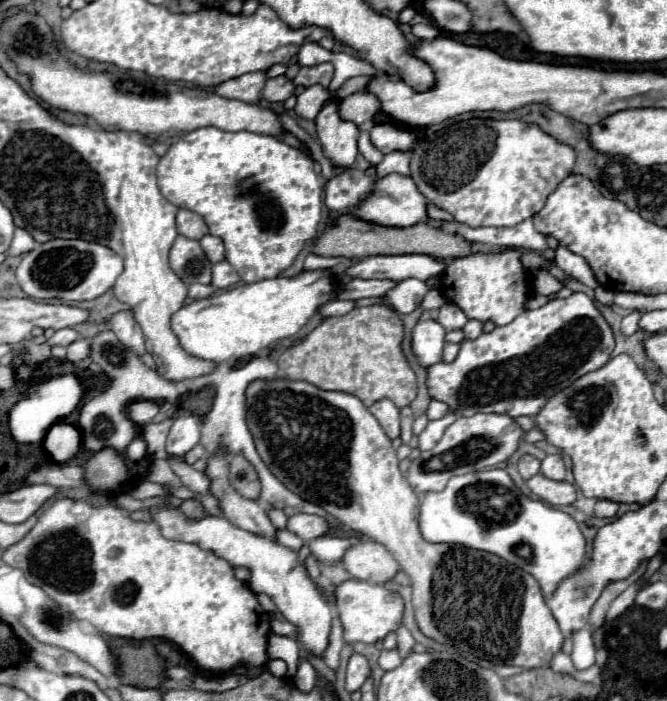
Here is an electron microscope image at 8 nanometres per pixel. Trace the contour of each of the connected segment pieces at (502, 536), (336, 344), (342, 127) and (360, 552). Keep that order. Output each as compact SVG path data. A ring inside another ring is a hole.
M489 469L489 471L473 473L473 475L471 473L459 475L459 477L453 477L443 491L427 493L425 499L421 501L421 517L419 517L419 529L421 529L421 535L425 541L459 543L469 549L495 553L497 557L503 557L505 561L511 561L511 563L523 567L523 571L531 573L539 581L541 591L545 595L553 593L565 577L575 573L585 563L585 539L579 531L579 525L573 521L571 515L567 515L559 509L553 509L553 507L545 505L543 501L533 501L533 499L517 493L515 497L519 503L519 511L515 513L513 519L505 519L501 523L485 523L477 515L465 513L457 503L459 493L467 485L473 485L473 483L499 485L499 469ZM521 543L527 543L531 547L529 561L515 557L513 549Z
M355 307L341 317L327 317L301 343L287 347L277 365L287 379L301 379L319 389L345 391L371 407L379 399L391 399L397 407L409 405L417 395L417 379L403 351L403 323L389 307Z
M327 103L319 111L315 123L323 155L333 163L333 167L351 167L357 157L359 127L339 119L337 103Z
M363 541L349 547L341 563L351 577L361 581L371 579L371 583L385 583L399 571L399 563L391 557L391 553L373 541Z

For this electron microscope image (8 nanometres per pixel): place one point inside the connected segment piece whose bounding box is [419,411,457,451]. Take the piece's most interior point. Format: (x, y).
(433, 432)

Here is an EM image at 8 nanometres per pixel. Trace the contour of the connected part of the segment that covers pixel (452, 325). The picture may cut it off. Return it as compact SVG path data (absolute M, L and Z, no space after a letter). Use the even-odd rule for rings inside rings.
M445 303L439 309L439 319L437 321L445 327L445 331L455 331L455 329L463 329L463 325L467 323L467 317L457 305Z

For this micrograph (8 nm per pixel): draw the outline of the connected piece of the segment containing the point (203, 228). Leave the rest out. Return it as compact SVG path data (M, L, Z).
M179 209L177 213L177 231L189 239L203 239L209 229L207 223L203 221L203 217L199 217L197 213L189 211L189 209Z

